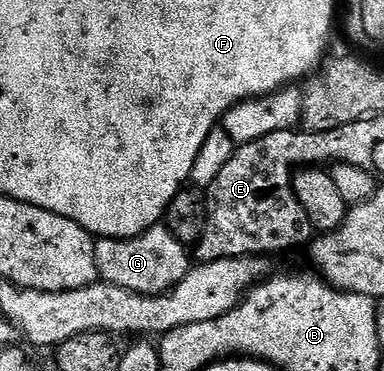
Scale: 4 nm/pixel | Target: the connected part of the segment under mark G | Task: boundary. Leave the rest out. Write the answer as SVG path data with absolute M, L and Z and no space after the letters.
M161 224L152 226L148 233L140 234L137 238L99 239L96 242L96 263L99 277L109 286L126 288L139 294L167 294L187 277L190 269L190 250L172 235L167 225Z

